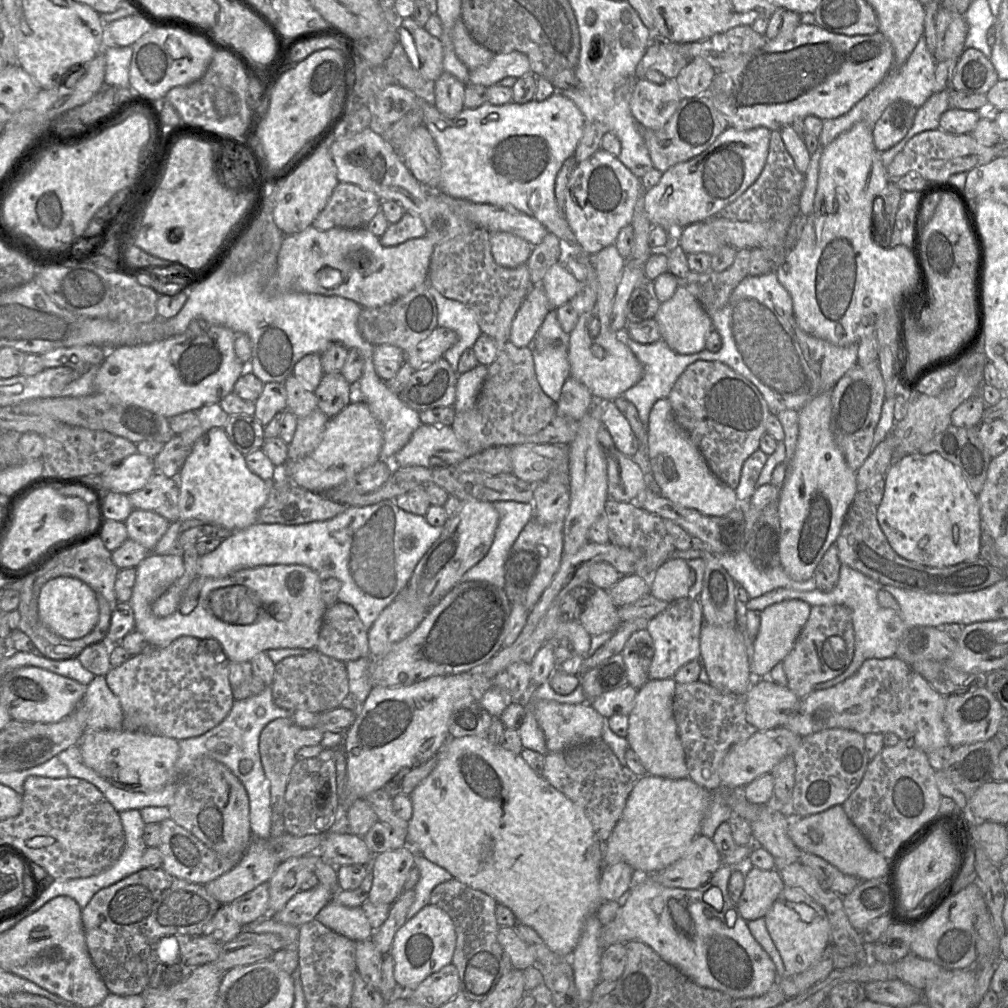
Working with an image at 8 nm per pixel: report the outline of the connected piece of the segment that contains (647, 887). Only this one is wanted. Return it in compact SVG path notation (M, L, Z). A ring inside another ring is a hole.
M722 865L706 884L696 889L665 887L651 875L640 876L622 900L614 919L603 926L601 934L603 947L638 940L649 945L663 960L678 968L699 986L719 990L733 999L765 994L778 980L776 967L752 936L747 921L742 918L737 906L731 901L728 883L734 868ZM713 887L720 889L722 893L724 906L721 911L714 910L704 902L704 894Z

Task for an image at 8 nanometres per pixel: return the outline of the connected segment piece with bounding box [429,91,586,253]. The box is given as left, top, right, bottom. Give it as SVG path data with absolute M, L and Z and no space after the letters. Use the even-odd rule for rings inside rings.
M556 91L553 95L551 95L544 101L537 101L535 99L532 99L531 101L524 104L510 102L499 106L487 102L475 109L464 108L460 113L458 113L455 117L451 119L458 120L460 118L466 119L464 121L460 120L456 124L445 124L445 122L435 119L433 121L433 126L436 129L432 128L431 130L429 130L436 143L440 155L441 171L438 186L439 191L451 197L461 198L475 203L498 206L511 206L515 210L537 219L546 227L548 232L555 234L560 239L560 241L564 243L566 249L570 251L570 253L582 252L579 248L576 236L571 230L568 221L564 215L564 211L563 209L559 208L555 198L555 182L557 174L560 171L564 161L574 155L578 143L582 137L584 126L586 124L585 117L583 116L579 108L574 104L574 102L564 96L562 92Z

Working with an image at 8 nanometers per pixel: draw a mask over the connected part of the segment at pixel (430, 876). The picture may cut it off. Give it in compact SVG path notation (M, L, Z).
M417 852L414 858L414 866L419 870L420 878L414 888L415 900L409 908L407 920L430 904L430 896L436 886L453 878L447 870L434 864Z

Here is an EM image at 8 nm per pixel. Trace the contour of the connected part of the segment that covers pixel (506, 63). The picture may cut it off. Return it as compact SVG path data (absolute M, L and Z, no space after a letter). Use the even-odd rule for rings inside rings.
M518 51L494 54L485 65L469 70L468 84L492 86L506 77L521 78L531 74L528 57Z

